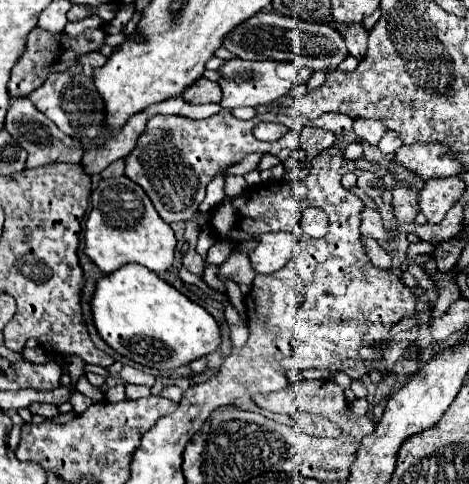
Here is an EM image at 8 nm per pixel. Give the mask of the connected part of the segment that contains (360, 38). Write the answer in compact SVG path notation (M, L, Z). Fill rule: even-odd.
M327 19L325 23L331 25L333 29L341 31L341 37L345 39L345 45L347 45L347 49L353 57L357 57L357 59L365 57L369 31L363 27L363 23L339 23L339 21L333 21L333 19Z

